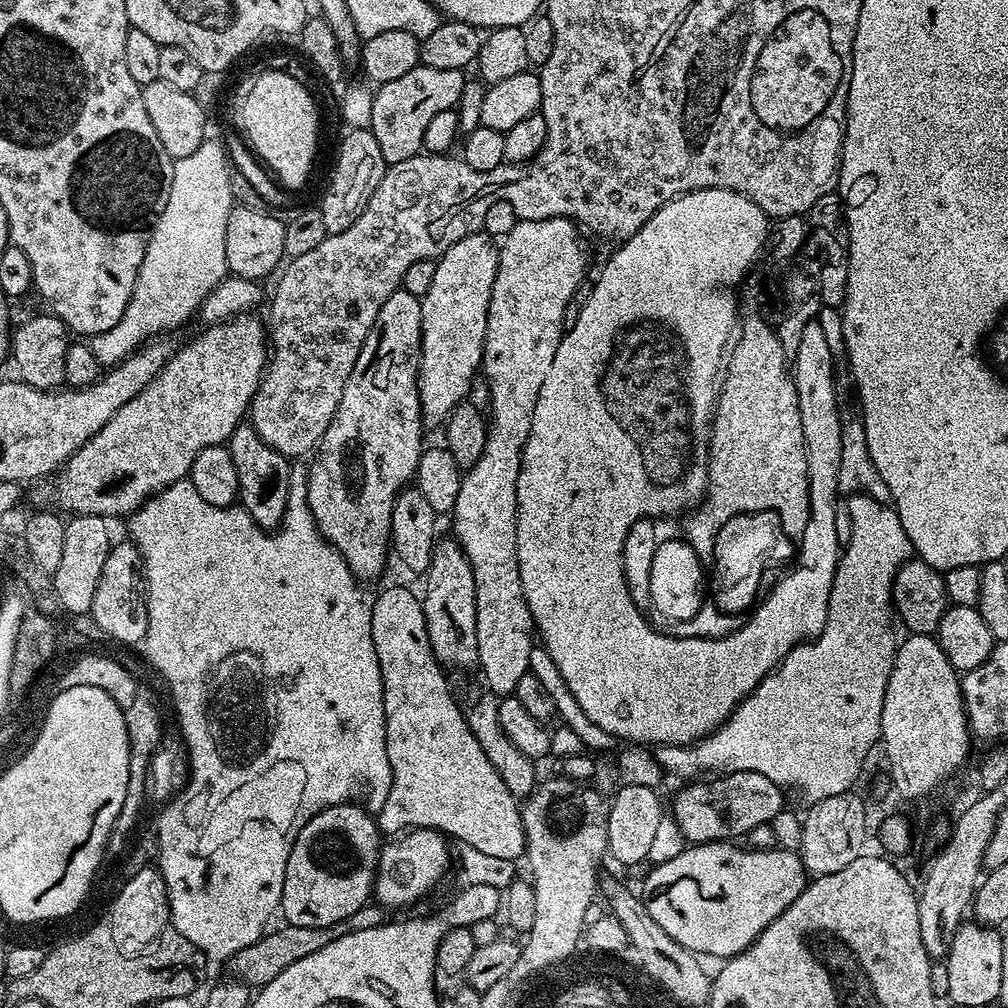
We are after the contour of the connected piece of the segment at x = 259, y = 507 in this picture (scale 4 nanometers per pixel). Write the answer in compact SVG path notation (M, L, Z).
M241 422L233 430L226 446L230 450L230 458L234 458L234 470L238 470L239 503L260 528L265 530L279 528L284 520L284 512L288 508L288 495L292 481L289 457L278 454L278 450L266 446L266 442L258 438L258 434L248 422Z

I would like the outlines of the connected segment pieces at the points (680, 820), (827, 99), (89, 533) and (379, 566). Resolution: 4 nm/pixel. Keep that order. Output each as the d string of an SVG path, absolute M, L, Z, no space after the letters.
M736 771L711 780L714 781L708 783L702 781L687 783L690 785L684 787L675 796L672 808L670 804L671 817L687 843L719 843L745 837L756 826L771 823L774 816L785 809L785 791L764 774L757 774L753 771Z
M802 12L790 18L764 50L756 80L750 80L748 102L756 120L776 136L804 136L824 118L840 86L850 86L852 56L838 52L830 18L824 12Z
M79 514L73 515L65 523L66 539L53 584L61 609L65 613L70 612L73 617L92 611L94 590L98 590L98 578L102 578L102 566L106 566L106 554L114 543L108 524L109 521L105 517Z
M398 290L382 302L382 310L378 310L378 318L358 354L358 362L354 362L354 370L350 378L346 378L346 390L342 390L342 402L338 402L338 410L334 410L334 418L330 426L326 426L326 434L320 439L316 461L308 468L308 507L316 518L316 523L324 533L328 543L344 555L344 561L349 564L357 577L364 582L372 582L376 575L384 568L388 556L390 560L390 537L392 534L392 511L398 494L413 483L416 467L420 461L420 454L426 447L424 432L426 425L420 414L420 391L418 390L418 374L420 373L420 347L422 346L422 306L420 297L409 292Z

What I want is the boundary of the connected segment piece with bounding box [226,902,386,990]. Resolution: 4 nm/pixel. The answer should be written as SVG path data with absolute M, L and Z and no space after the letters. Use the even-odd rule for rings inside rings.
M369 902L354 914L350 914L350 918L346 918L334 926L310 926L307 928L285 923L284 928L278 929L277 932L265 931L258 942L238 950L238 954L231 956L226 962L227 975L242 984L247 984L249 989L265 988L267 984L274 982L274 978L278 978L278 974L282 974L282 970L286 970L286 966L294 966L294 962L302 962L302 958L306 958L309 954L318 954L318 950L322 950L322 946L330 946L330 942L351 932L370 930L374 926L385 923L386 916L384 914L386 912L383 907Z

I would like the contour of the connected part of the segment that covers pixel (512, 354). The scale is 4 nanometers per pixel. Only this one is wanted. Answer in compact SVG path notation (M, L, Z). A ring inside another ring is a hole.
M564 216L545 220L517 220L514 230L510 230L510 234L503 237L499 245L500 261L498 274L494 278L494 290L490 294L482 365L482 376L488 379L488 441L482 450L482 458L478 458L478 462L474 462L474 466L464 472L464 481L458 490L458 502L454 502L450 513L451 535L466 554L474 574L480 659L478 668L484 671L483 683L500 698L515 693L518 682L529 672L530 654L534 647L534 625L530 606L522 594L522 578L518 574L516 553L518 474L524 443L530 434L530 422L534 422L534 406L538 406L542 382L546 382L546 374L550 374L550 362L554 362L554 354L566 331L564 315L568 312L568 303L575 298L584 280L584 271L588 268L588 256L584 253L579 231L581 229Z

